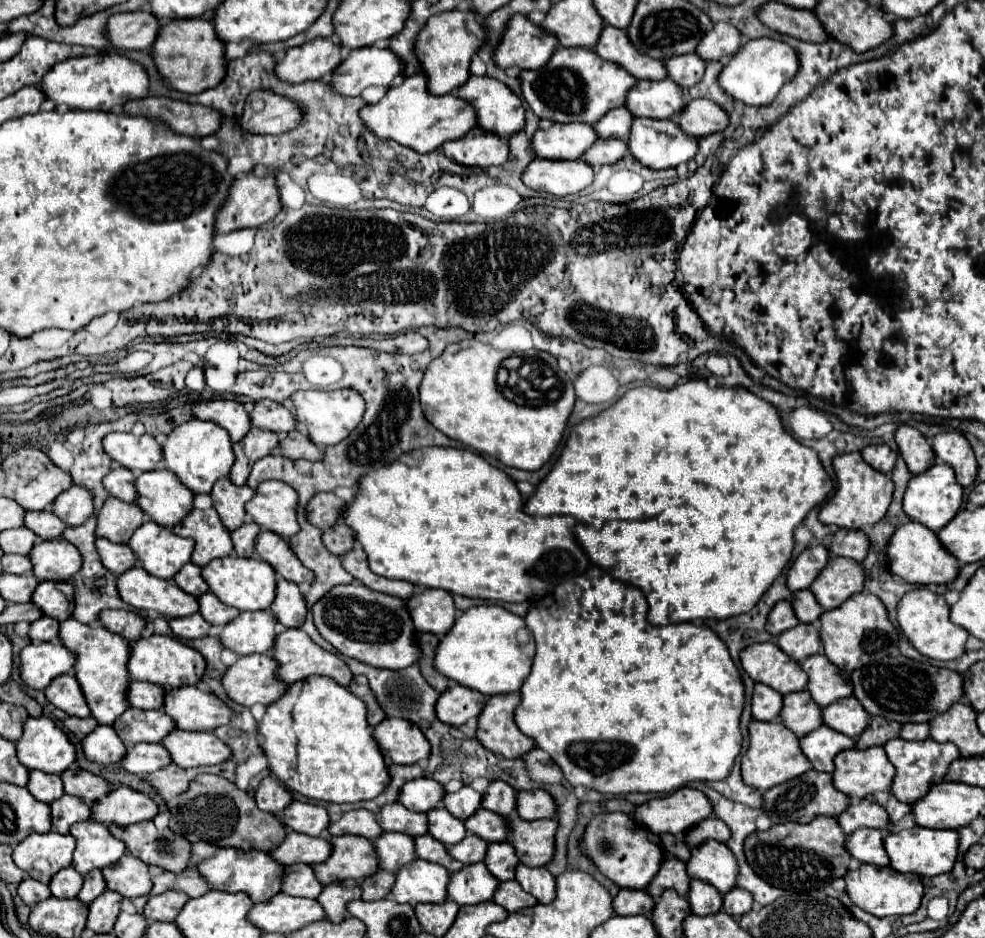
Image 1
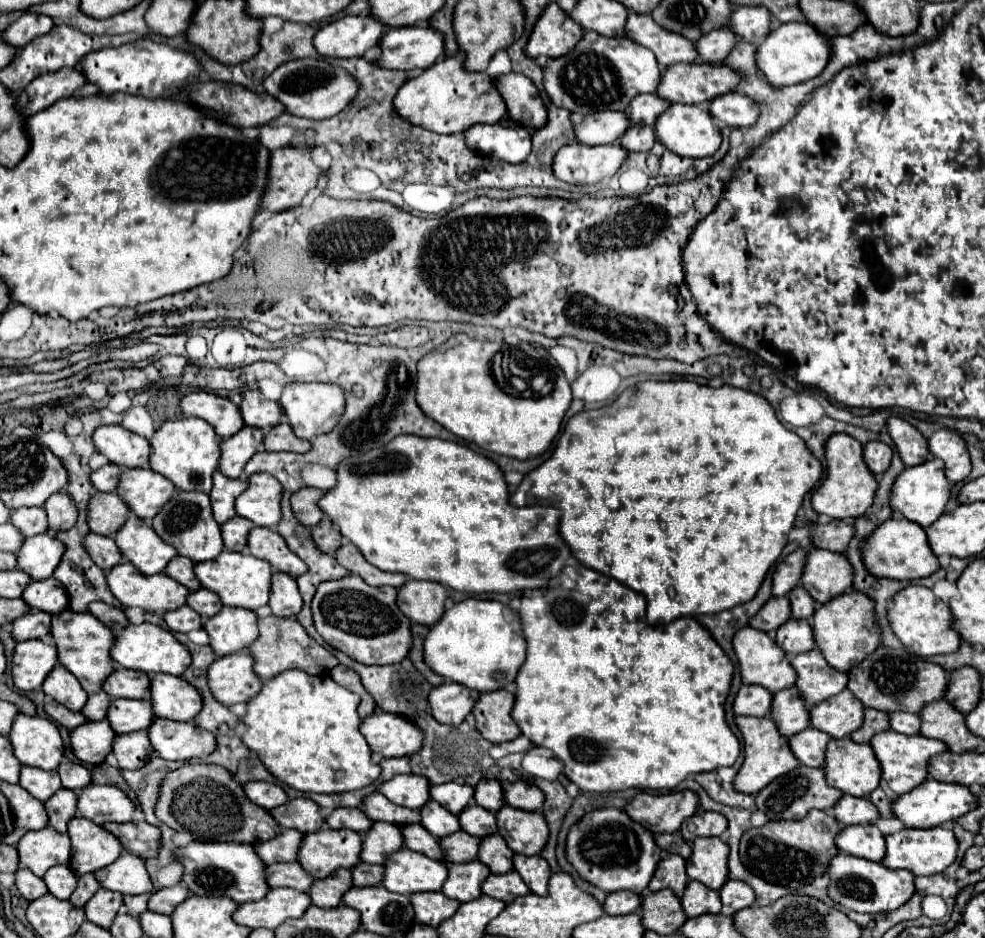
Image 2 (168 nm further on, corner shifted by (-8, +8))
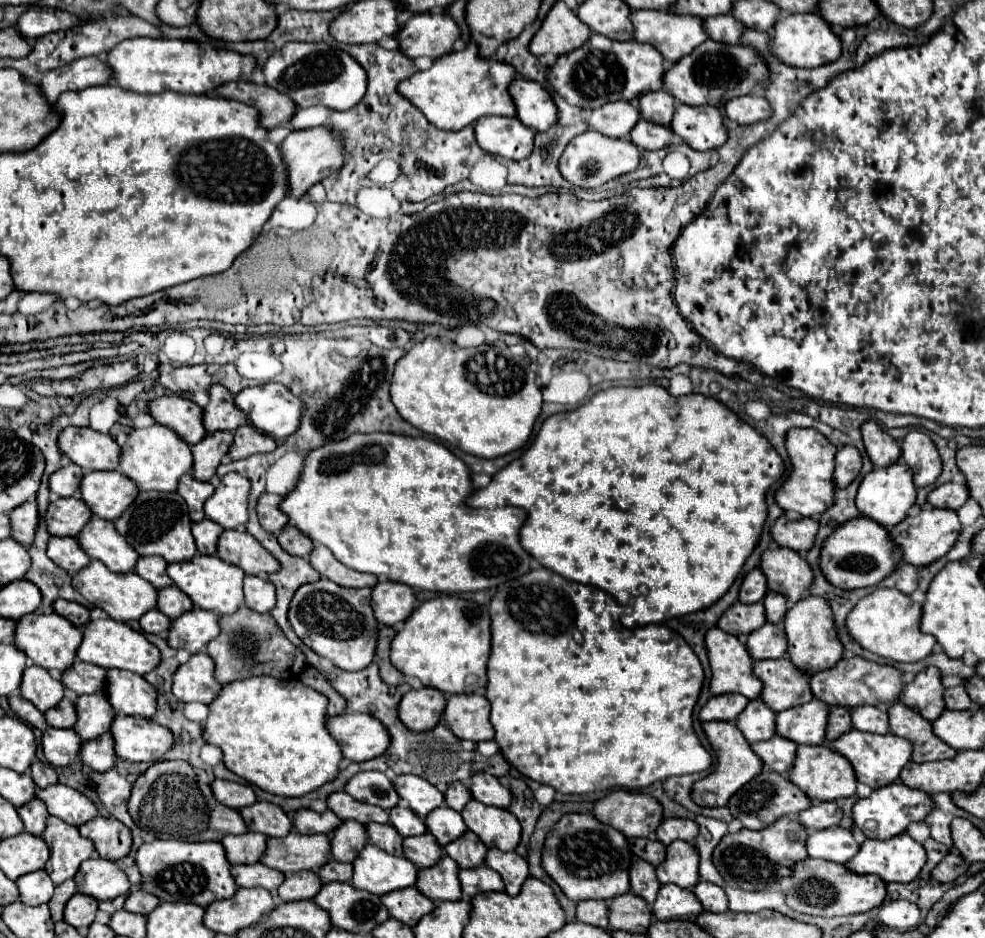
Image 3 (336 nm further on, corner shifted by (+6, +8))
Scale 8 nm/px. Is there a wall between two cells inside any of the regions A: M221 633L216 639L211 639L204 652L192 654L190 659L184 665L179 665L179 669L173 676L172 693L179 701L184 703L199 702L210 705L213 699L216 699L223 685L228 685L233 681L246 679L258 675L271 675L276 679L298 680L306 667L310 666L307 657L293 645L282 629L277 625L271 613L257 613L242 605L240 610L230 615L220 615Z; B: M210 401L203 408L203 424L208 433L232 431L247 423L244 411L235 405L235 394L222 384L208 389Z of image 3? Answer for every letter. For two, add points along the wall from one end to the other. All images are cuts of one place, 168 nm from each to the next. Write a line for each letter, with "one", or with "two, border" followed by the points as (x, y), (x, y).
A: two, border (204, 651), (212, 658), (215, 677), (223, 684)
B: one

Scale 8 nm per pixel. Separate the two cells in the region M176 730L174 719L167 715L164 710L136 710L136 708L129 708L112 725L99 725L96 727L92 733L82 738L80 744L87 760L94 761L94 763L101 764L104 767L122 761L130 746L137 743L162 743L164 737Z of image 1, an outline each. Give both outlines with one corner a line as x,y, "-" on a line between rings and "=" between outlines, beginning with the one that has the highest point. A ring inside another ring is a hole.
129,708
112,727
127,746
137,743
162,743
164,737
176,731
174,719
164,710
136,710
=
99,725
92,733
82,738
80,744
87,760
101,764
102,767
122,761
129,748
116,735
112,725

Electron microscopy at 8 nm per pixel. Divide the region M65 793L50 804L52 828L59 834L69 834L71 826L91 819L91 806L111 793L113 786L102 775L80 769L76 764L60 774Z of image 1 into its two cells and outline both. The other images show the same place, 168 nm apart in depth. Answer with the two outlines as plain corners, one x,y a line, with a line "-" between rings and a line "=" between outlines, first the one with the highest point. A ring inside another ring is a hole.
76,764
63,771
60,778
63,780
65,793
79,797
90,806
103,796
109,795
113,789
110,782
102,775
94,775
85,769
80,769
=
64,793
50,804
52,812
52,828
59,834
69,834
71,826
77,822
91,819
91,806
79,797

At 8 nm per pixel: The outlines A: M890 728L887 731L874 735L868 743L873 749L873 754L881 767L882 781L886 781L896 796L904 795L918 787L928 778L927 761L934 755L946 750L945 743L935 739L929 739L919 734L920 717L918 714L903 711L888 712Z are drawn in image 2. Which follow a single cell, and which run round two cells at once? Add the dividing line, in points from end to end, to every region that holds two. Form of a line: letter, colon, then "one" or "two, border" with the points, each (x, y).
A: two, border (889, 728), (903, 734), (918, 734)

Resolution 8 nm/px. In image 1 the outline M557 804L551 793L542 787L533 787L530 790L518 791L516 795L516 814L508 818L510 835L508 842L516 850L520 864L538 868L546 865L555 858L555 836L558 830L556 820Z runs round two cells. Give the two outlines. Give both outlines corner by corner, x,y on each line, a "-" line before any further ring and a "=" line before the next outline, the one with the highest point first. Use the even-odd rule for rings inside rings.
542,787
518,791
516,814
526,821
556,818
557,804
551,793
=
515,814
508,818
508,826
508,842
515,847
520,864
546,867
555,858
555,836
559,826
556,818
526,821

